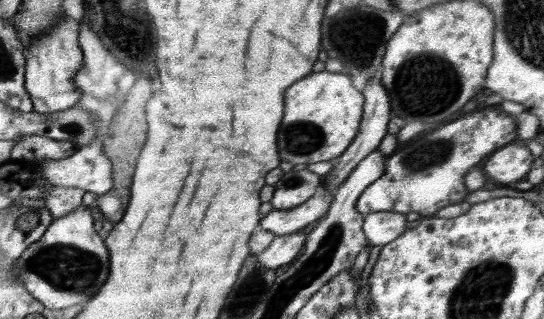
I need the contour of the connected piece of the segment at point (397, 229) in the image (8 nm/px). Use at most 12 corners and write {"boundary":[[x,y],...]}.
{"boundary":[[399,212],[363,216],[363,233],[379,248],[407,232]]}

